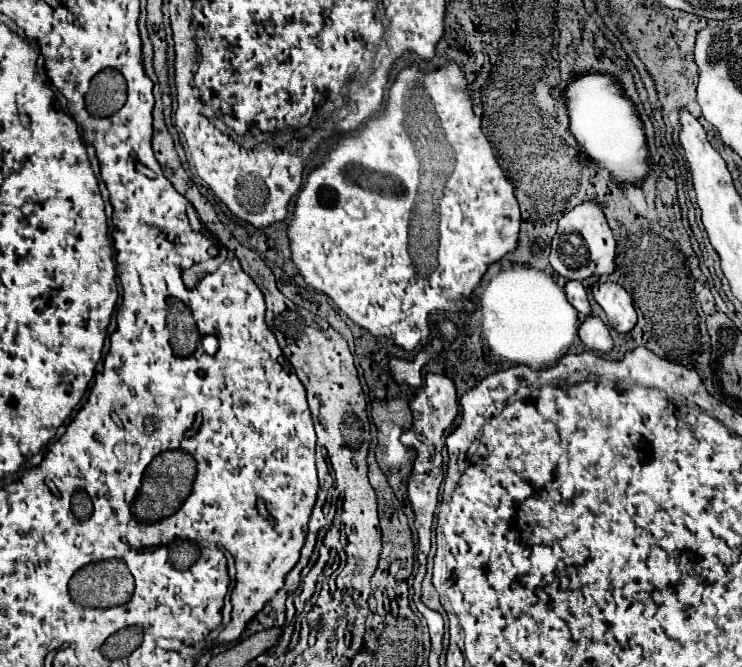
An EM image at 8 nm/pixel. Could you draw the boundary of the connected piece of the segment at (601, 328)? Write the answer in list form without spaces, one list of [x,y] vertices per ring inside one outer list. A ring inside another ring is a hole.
[[[587,315],[585,321],[579,325],[579,337],[585,343],[585,347],[591,351],[607,353],[613,347],[607,325],[595,315]]]

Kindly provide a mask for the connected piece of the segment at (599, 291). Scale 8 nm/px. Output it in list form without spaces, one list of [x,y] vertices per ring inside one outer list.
[[[593,283],[591,285],[593,297],[595,301],[601,305],[601,309],[605,311],[609,325],[619,331],[619,333],[627,333],[635,327],[637,323],[637,313],[633,309],[633,301],[629,297],[629,293],[617,285],[617,283]]]

